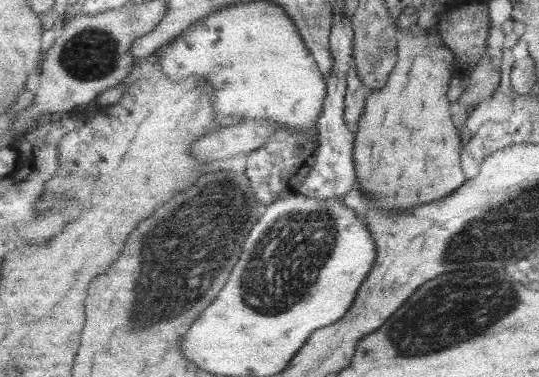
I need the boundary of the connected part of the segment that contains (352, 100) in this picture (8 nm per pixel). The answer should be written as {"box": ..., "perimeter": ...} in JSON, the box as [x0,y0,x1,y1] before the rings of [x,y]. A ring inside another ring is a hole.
{"box":[344,63,373,129],"perimeter":[[[355,63],[348,72],[346,83],[348,88],[346,88],[344,119],[349,127],[355,129],[363,116],[364,107],[367,106],[367,97],[373,90],[366,86],[365,79],[361,77]]]}

